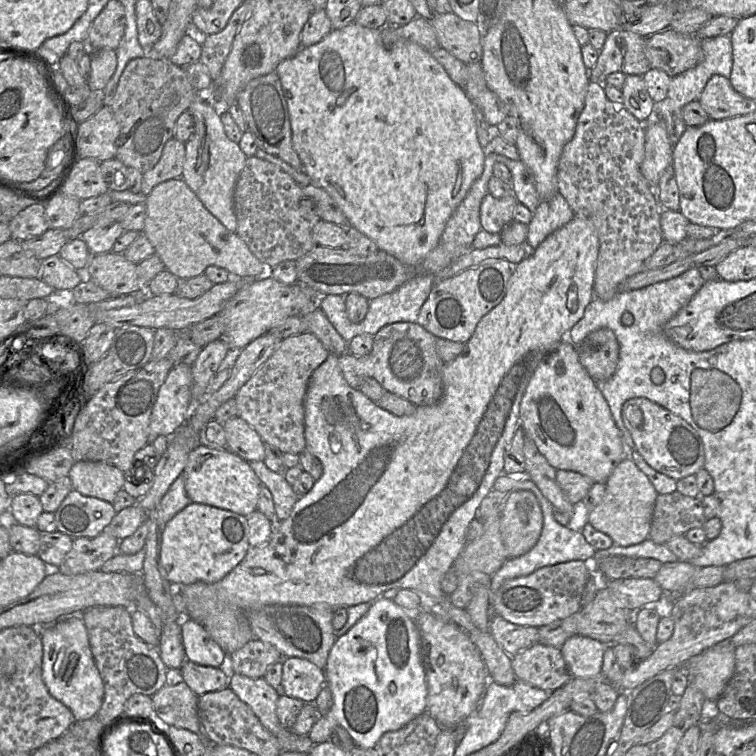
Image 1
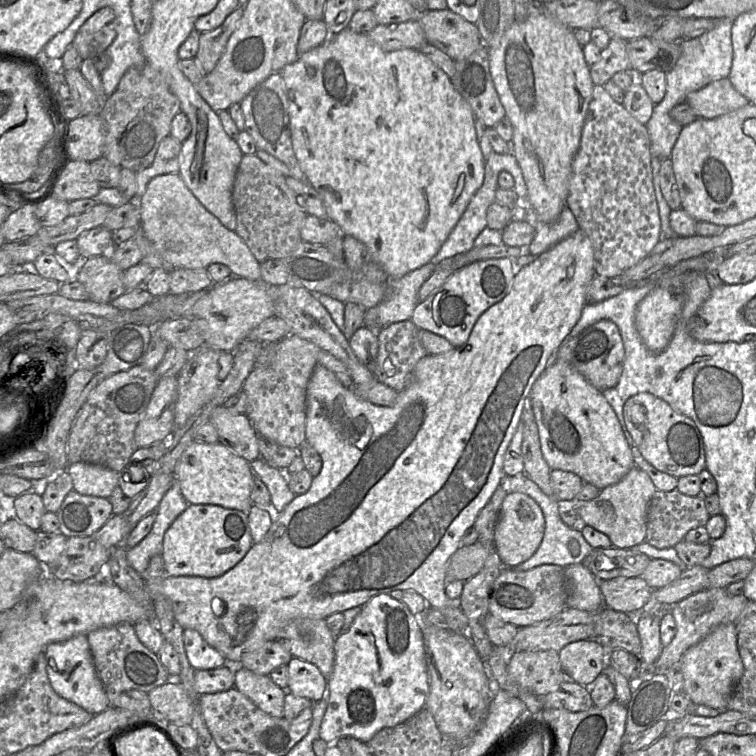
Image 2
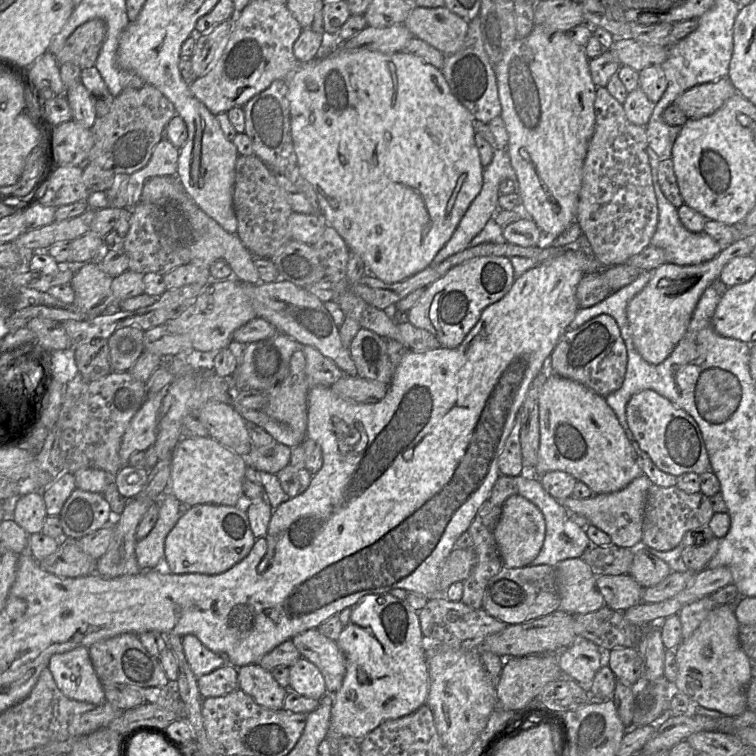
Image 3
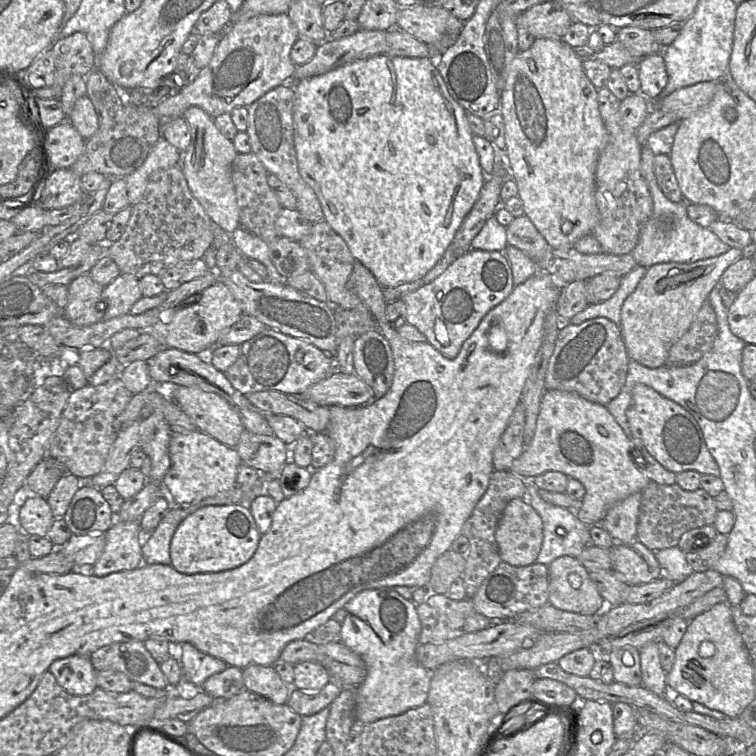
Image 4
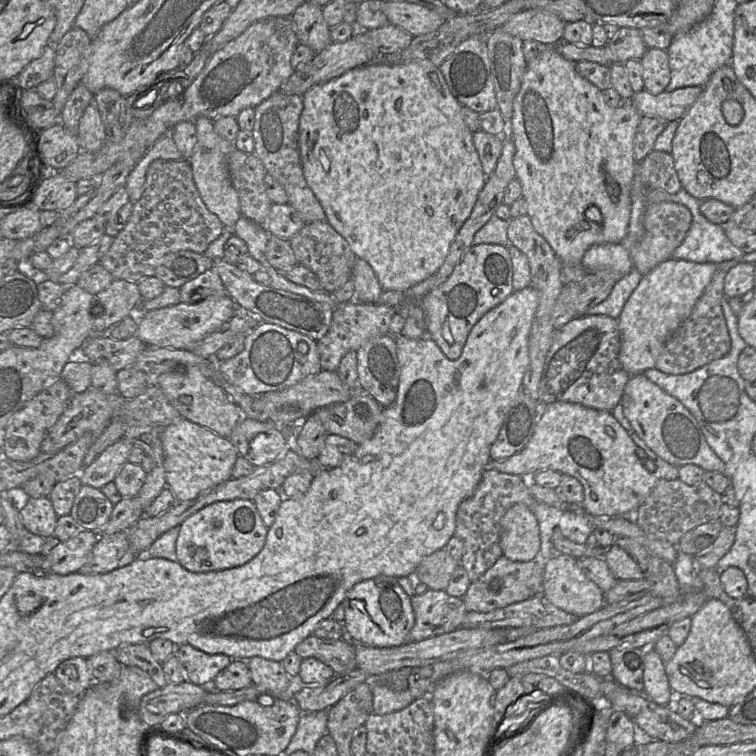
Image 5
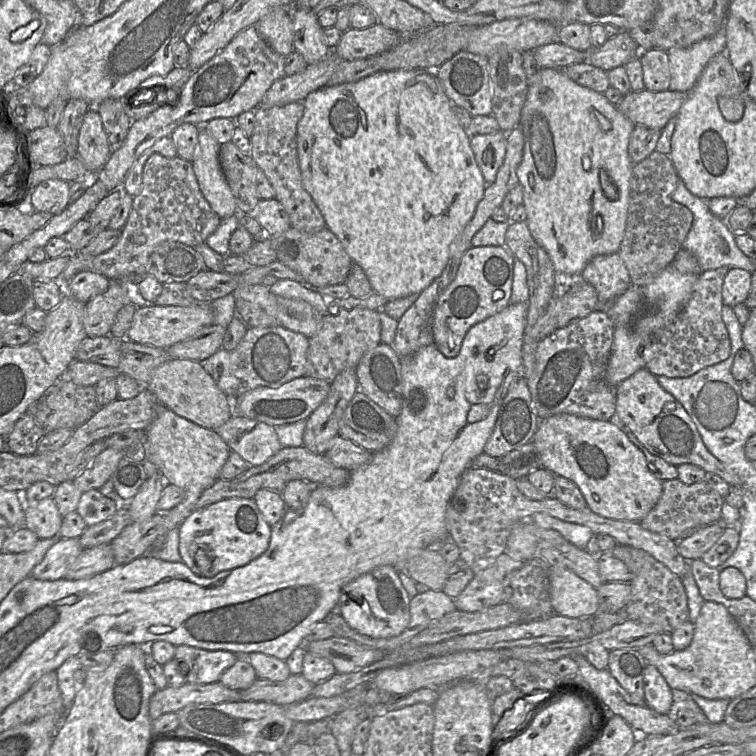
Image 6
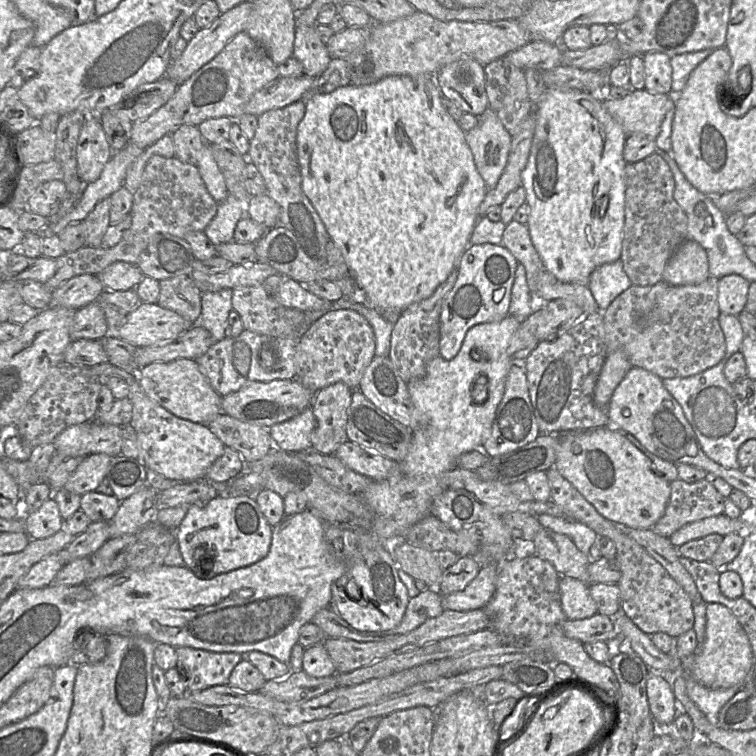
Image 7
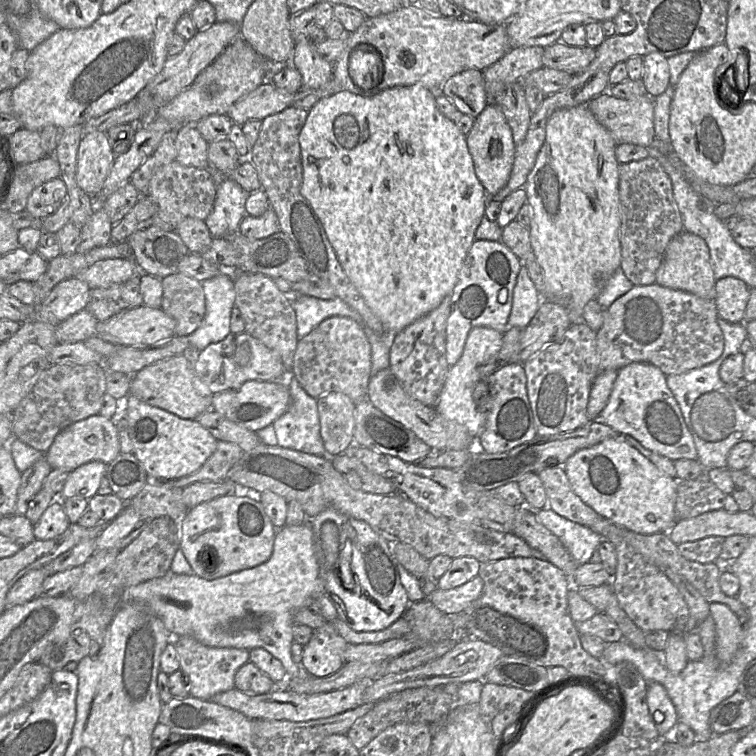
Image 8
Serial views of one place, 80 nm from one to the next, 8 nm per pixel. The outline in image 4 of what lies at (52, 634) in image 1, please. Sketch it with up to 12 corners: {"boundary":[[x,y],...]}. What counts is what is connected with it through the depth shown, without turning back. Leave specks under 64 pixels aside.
{"boundary":[[90,657],[57,659],[48,670],[71,695],[98,688]]}

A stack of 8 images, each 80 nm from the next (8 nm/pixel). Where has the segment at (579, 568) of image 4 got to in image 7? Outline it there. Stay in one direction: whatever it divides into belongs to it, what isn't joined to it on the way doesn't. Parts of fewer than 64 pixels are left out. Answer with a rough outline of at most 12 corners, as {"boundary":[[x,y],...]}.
{"boundary":[[572,577],[559,580],[567,619],[598,613],[589,584]]}

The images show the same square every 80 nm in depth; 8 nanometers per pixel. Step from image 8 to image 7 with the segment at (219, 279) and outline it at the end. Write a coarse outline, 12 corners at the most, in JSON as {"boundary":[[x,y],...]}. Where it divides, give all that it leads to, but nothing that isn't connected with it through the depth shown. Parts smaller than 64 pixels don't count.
{"boundary":[[232,289],[201,293],[199,325],[225,338]]}

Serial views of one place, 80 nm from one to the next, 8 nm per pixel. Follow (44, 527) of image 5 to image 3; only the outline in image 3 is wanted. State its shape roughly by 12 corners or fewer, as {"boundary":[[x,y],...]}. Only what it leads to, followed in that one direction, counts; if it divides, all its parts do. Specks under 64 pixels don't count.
{"boundary":[[41,491],[17,501],[13,520],[32,535],[42,533],[46,506]]}

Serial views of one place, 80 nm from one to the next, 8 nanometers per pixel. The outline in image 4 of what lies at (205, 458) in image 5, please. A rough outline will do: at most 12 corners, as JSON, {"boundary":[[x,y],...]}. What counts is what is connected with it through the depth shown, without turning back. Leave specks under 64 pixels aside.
{"boundary":[[202,431],[173,433],[162,487],[191,505],[237,485],[242,460]]}

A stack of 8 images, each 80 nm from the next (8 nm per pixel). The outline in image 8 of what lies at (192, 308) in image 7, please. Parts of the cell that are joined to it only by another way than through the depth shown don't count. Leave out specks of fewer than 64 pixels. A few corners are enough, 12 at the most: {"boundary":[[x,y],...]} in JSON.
{"boundary":[[182,273],[160,281],[161,309],[175,335],[205,316],[201,282]]}

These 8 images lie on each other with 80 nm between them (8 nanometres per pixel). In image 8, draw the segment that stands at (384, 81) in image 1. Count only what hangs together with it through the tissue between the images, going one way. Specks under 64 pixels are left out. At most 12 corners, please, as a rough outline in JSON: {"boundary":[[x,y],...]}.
{"boundary":[[436,91],[321,98],[300,192],[395,334],[489,199]]}

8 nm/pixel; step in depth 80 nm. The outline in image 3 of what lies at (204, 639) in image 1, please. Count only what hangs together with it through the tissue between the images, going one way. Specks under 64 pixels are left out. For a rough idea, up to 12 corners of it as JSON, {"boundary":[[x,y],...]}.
{"boundary":[[196,636],[181,639],[196,678],[226,664]]}

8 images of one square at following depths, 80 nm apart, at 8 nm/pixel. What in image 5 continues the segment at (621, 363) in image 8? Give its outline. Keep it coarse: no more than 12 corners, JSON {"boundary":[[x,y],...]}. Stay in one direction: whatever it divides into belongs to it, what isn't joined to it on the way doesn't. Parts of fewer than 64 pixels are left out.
{"boundary":[[717,264],[691,314],[664,344],[656,369],[686,374],[728,354]]}

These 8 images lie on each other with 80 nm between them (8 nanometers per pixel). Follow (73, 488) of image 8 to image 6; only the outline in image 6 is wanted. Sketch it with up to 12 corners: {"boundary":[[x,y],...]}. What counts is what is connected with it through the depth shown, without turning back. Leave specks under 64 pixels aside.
{"boundary":[[106,448],[72,480],[82,493],[110,479],[124,450]]}

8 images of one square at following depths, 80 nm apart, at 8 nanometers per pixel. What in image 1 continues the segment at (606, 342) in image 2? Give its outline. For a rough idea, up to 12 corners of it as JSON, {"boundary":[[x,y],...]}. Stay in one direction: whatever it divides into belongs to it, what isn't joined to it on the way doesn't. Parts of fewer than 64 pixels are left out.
{"boundary":[[612,330],[591,332],[577,351],[596,382],[612,377],[619,343]]}

